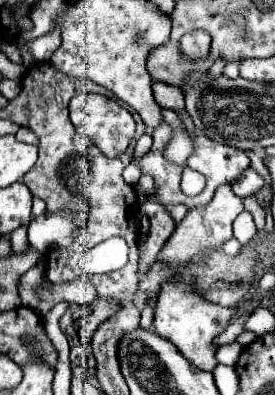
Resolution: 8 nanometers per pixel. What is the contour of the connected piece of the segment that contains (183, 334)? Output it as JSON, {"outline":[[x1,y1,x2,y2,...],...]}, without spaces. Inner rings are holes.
{"outline":[[173,275,161,285,161,293,155,303,155,321,153,321,153,331,159,333,161,337,169,339,179,353,187,357,189,363,203,371,213,371,217,361,215,361,215,351,217,347,213,345,213,339,221,335,227,329,229,317,237,309,227,309,223,305,215,305,207,299,201,297,201,293,193,287,191,281,187,281,183,275]]}

